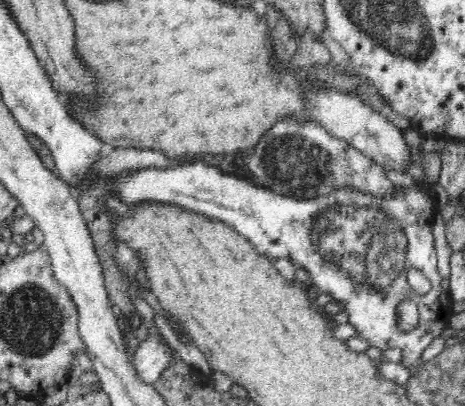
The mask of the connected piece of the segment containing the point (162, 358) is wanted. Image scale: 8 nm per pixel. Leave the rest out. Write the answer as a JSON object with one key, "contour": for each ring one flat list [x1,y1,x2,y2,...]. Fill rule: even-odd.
{"contour":[[149,335,139,344,131,362,143,381,153,385,161,377,161,373,171,367,173,359,174,353,164,339,158,335]]}

